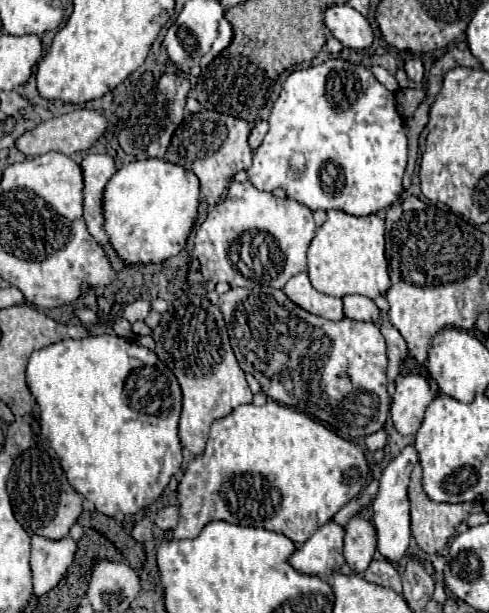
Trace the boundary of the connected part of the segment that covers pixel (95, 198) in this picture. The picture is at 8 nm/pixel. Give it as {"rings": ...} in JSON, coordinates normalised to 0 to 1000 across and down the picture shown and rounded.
{"rings":[[[178,250],[166,263],[170,276],[170,357],[178,364],[182,380],[198,390],[202,400],[219,400],[219,383],[207,374],[211,354],[207,354],[207,325],[211,325],[211,308],[227,285],[235,282],[235,266],[231,256],[219,250]]]}

